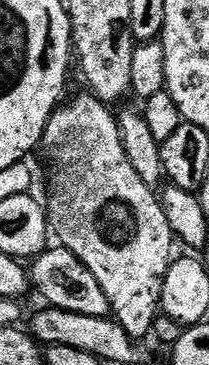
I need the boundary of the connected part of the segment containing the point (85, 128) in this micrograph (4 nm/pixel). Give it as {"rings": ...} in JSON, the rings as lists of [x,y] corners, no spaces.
{"rings":[[[84,93],[58,105],[41,137],[40,149],[45,150],[45,158],[49,161],[47,217],[56,241],[70,250],[88,268],[91,276],[99,280],[99,288],[107,292],[112,317],[133,339],[145,340],[141,338],[152,332],[157,314],[159,318],[163,280],[174,257],[175,239],[154,187],[143,184],[135,168],[131,168],[131,160],[127,160],[117,127],[117,114],[109,111],[112,109],[92,93]]]}

